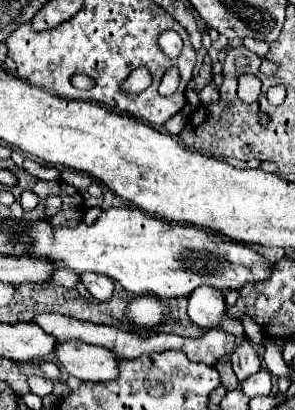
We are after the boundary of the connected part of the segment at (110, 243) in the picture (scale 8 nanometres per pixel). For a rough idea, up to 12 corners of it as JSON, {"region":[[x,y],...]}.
{"region":[[130,206],[30,224],[34,256],[134,294],[268,280],[252,246]]}

